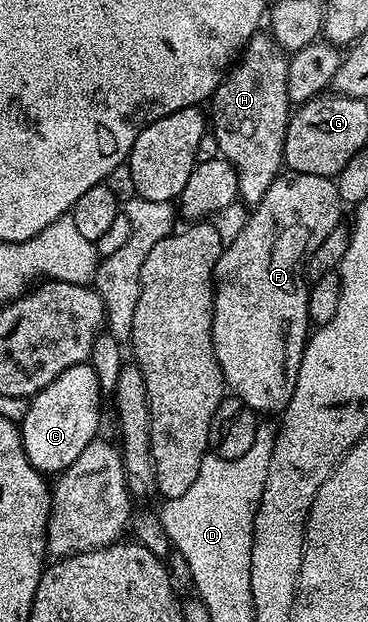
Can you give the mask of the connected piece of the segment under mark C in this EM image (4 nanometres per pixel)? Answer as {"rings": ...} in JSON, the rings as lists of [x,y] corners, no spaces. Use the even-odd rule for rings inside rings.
{"rings":[[[87,362],[65,368],[53,384],[37,391],[26,403],[27,411],[21,421],[23,447],[29,464],[45,476],[58,476],[85,452],[89,443],[96,441],[99,430],[99,393],[97,372]]]}

